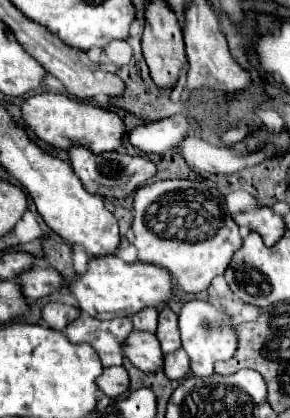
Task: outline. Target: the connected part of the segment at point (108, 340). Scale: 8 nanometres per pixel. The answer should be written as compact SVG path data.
M80 312L80 316L64 328L64 334L70 342L90 344L106 368L122 364L122 342L126 340L128 332L132 332L130 318L96 320L84 312Z

